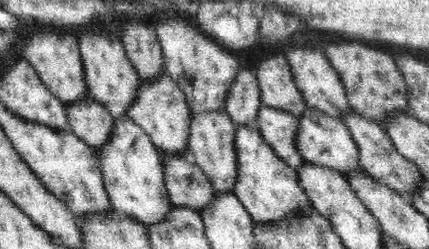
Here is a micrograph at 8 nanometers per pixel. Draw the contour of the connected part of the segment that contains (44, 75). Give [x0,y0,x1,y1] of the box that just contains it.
[18,31,89,103]

